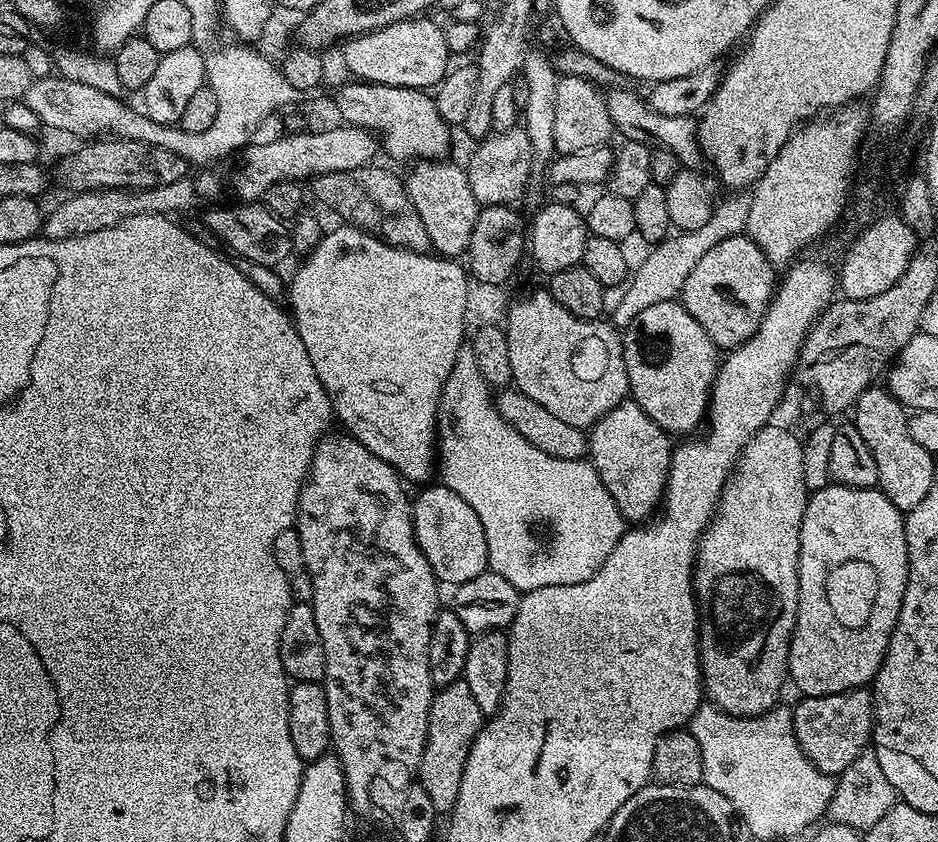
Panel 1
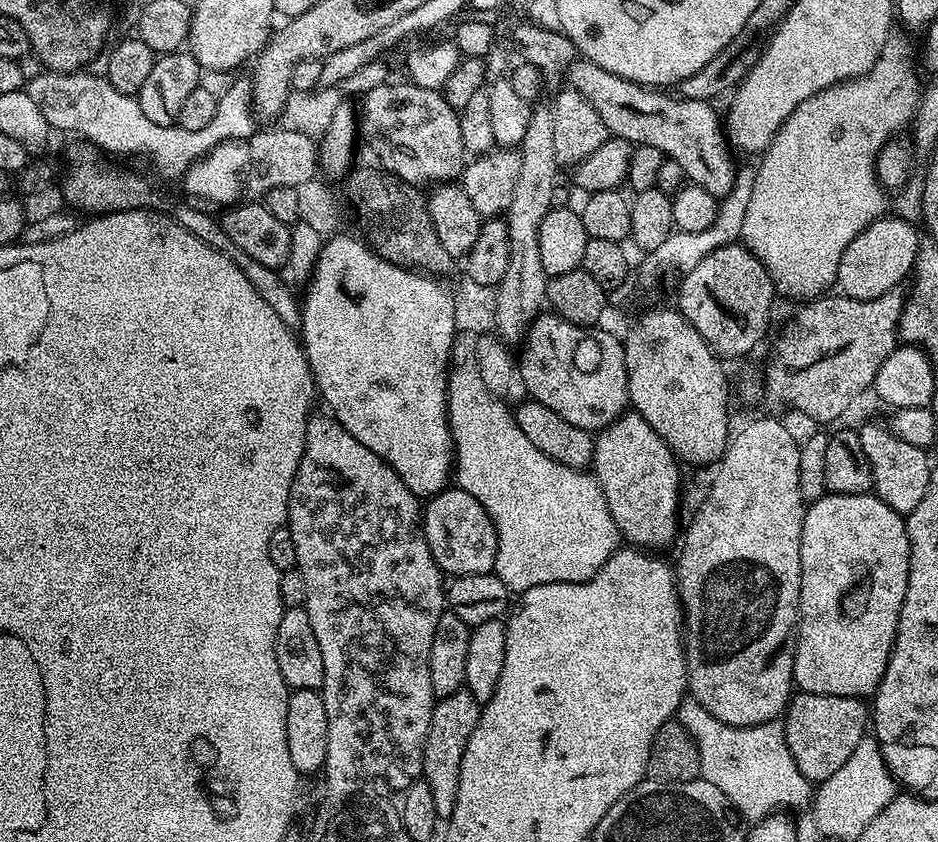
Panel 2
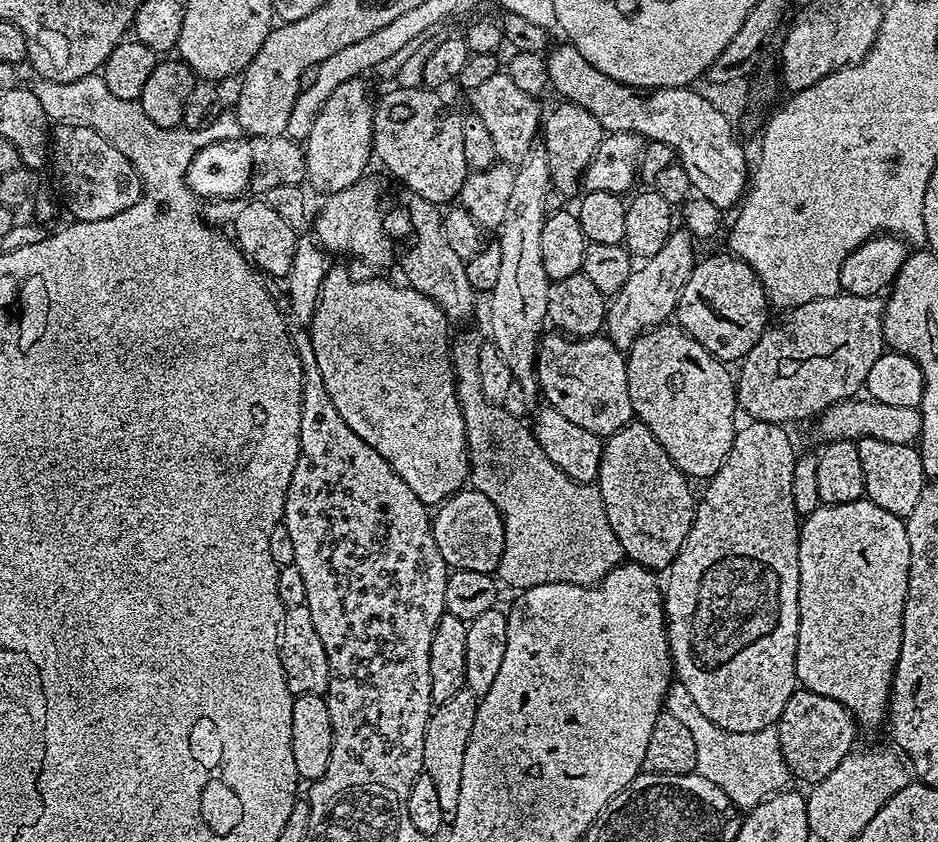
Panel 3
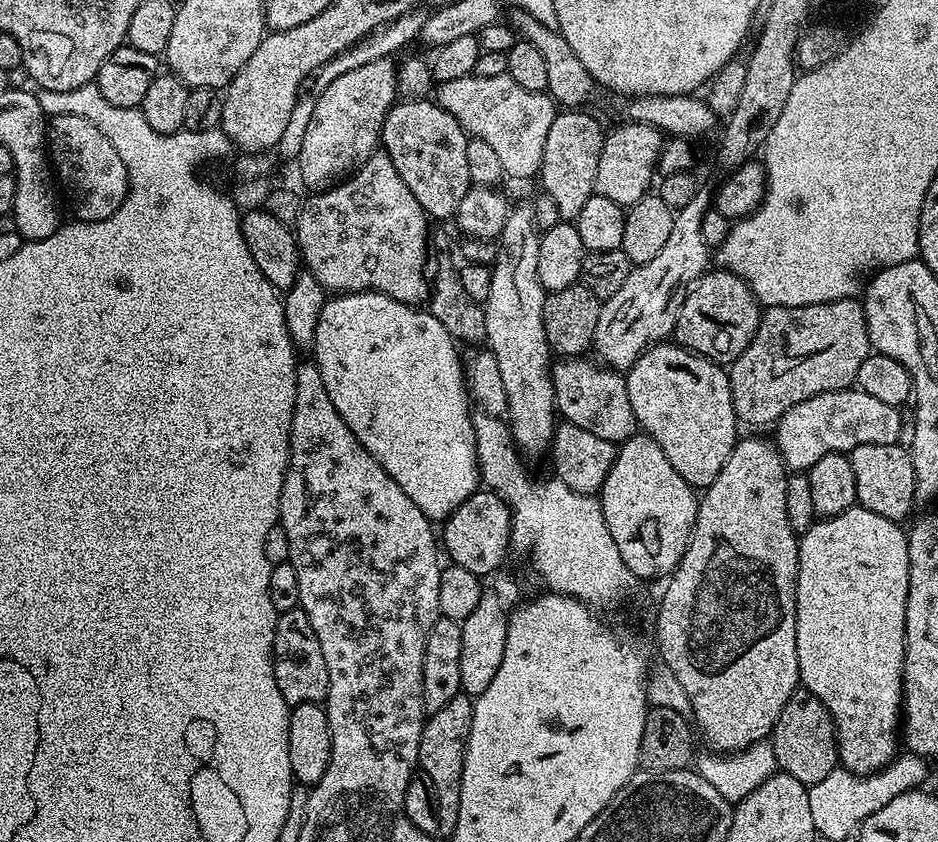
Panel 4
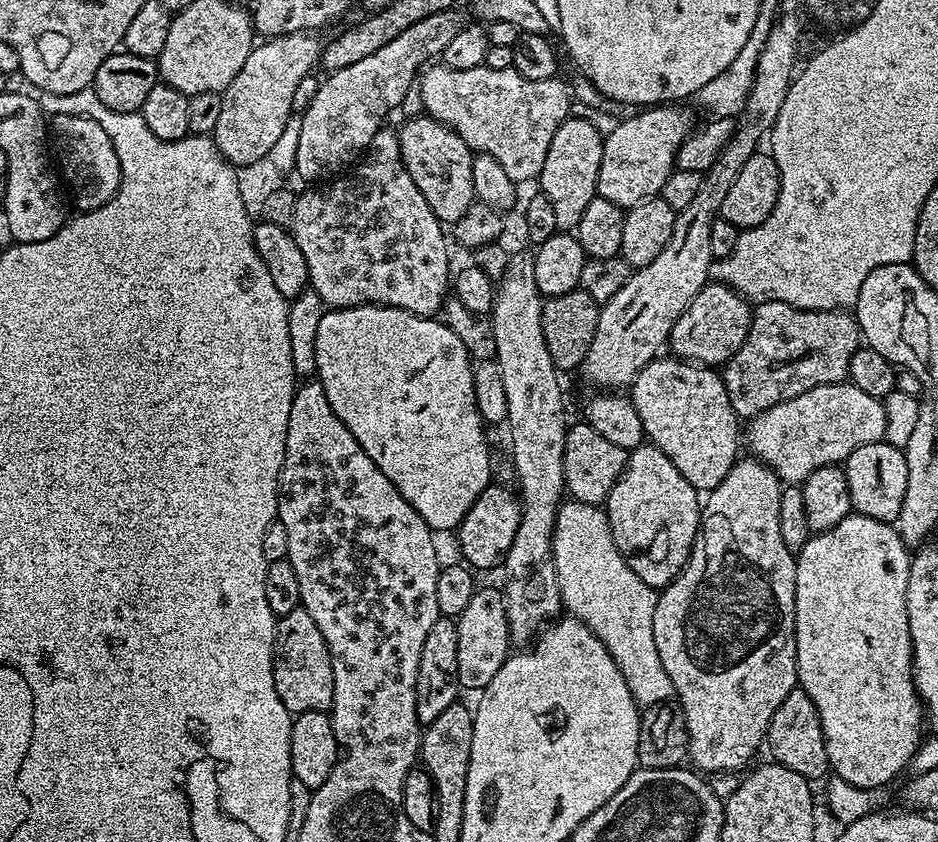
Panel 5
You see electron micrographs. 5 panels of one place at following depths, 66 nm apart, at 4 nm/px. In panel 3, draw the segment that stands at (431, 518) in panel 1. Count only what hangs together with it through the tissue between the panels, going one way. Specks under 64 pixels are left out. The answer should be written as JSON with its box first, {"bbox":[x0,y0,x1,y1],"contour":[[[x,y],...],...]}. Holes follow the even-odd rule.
{"bbox":[432,486,504,573],"contour":[[[468,486],[455,492],[449,500],[435,509],[432,516],[434,542],[438,542],[438,554],[452,570],[474,570],[495,573],[504,553],[504,523],[502,514],[486,494]]]}

